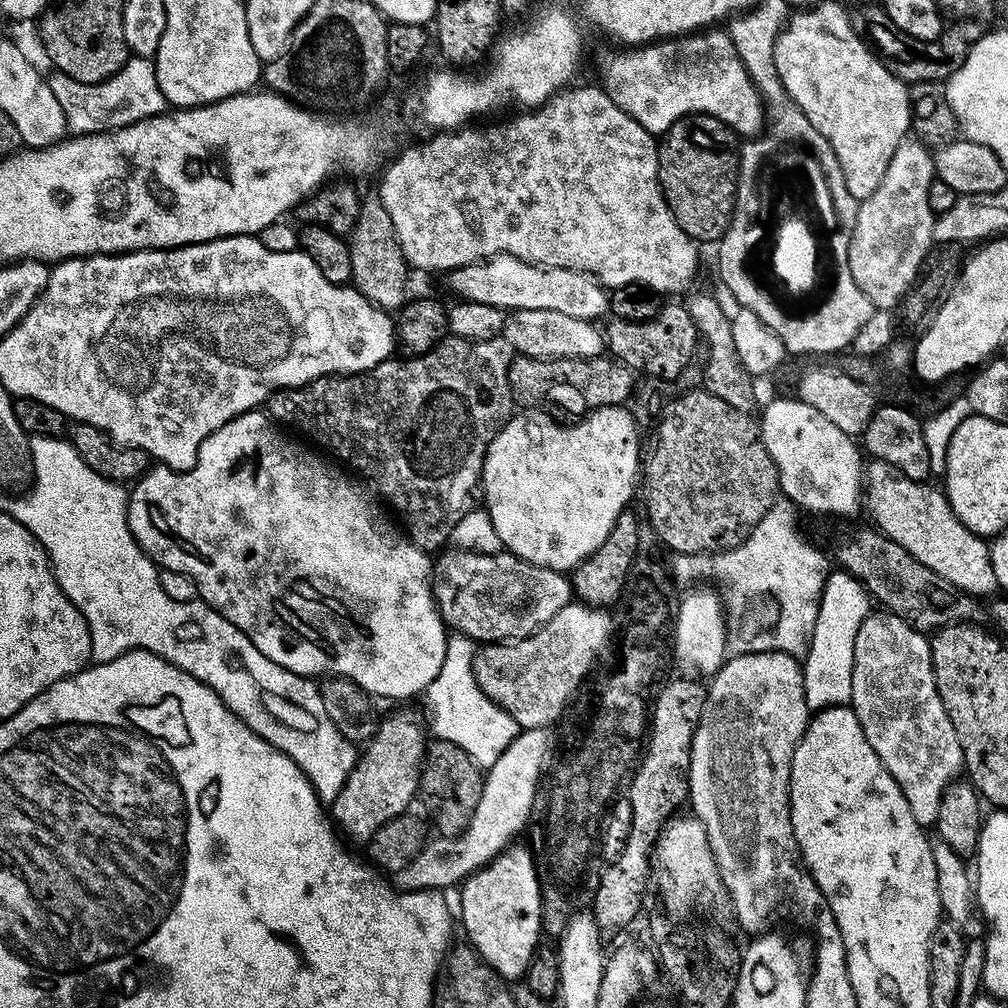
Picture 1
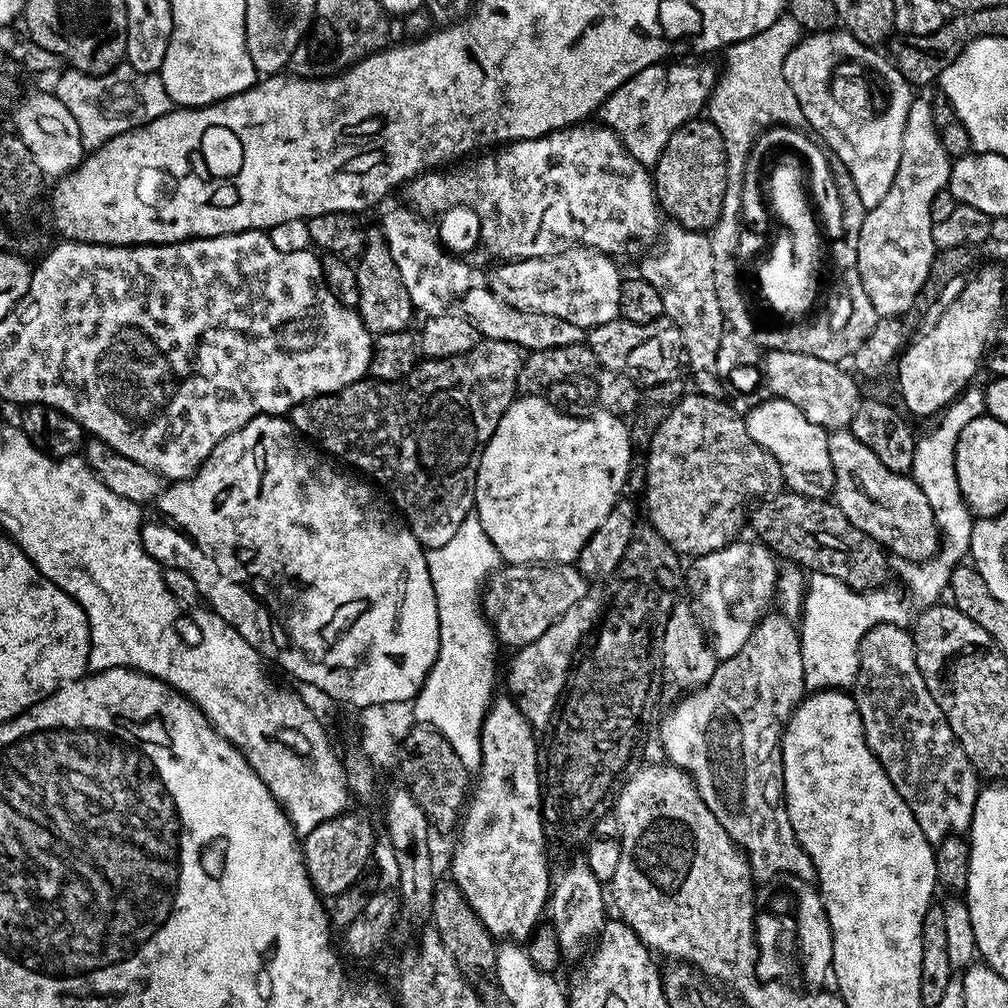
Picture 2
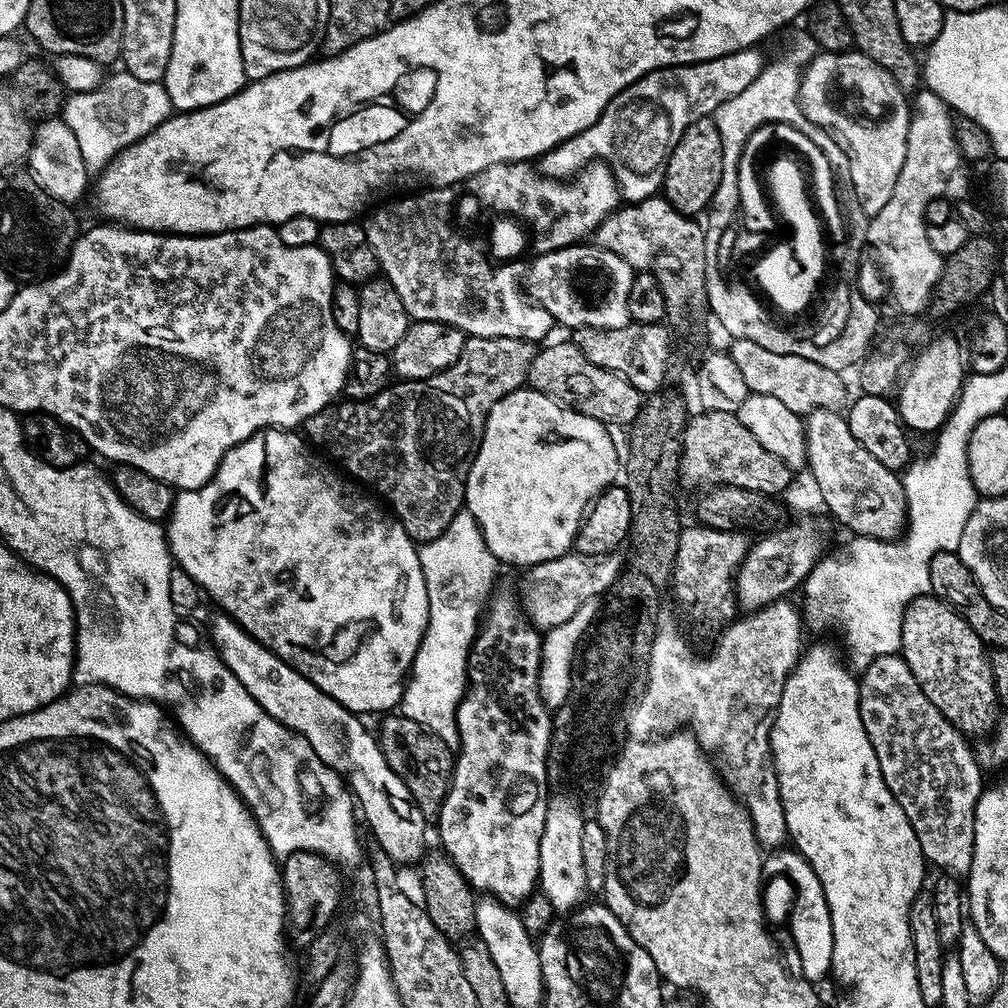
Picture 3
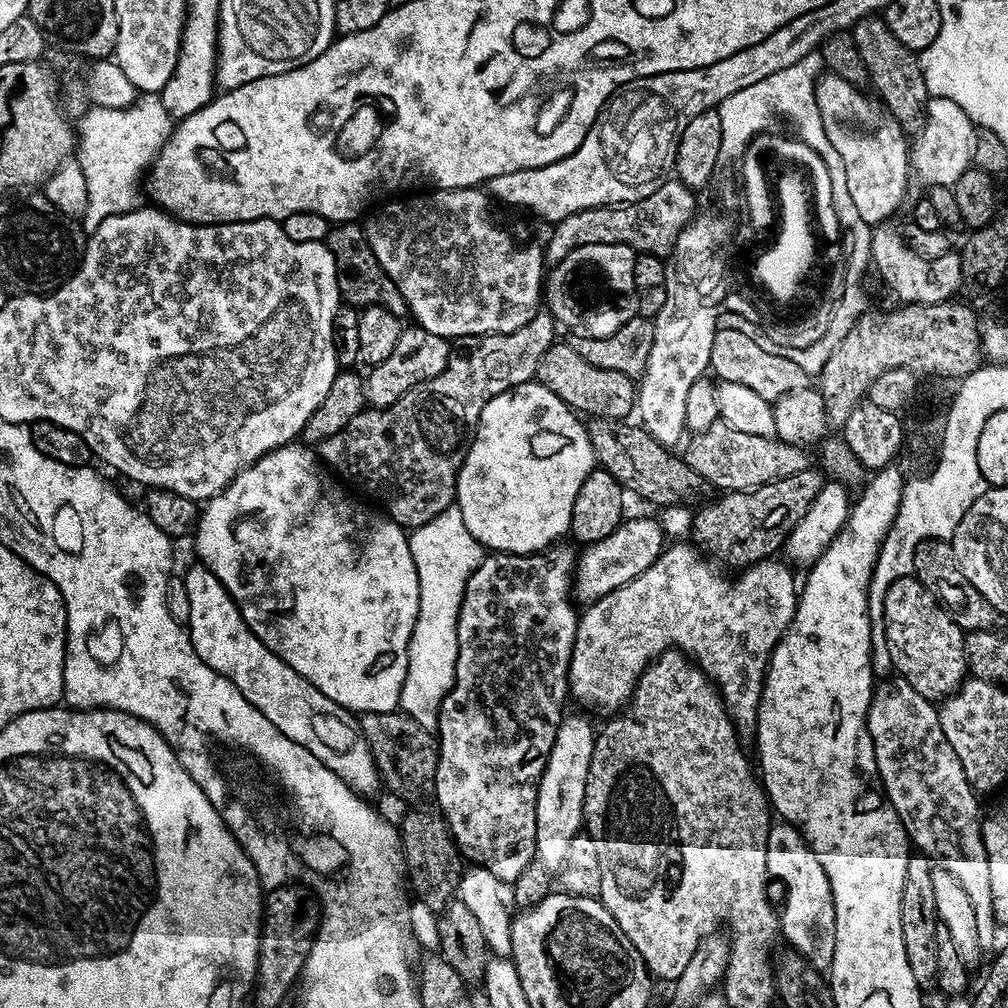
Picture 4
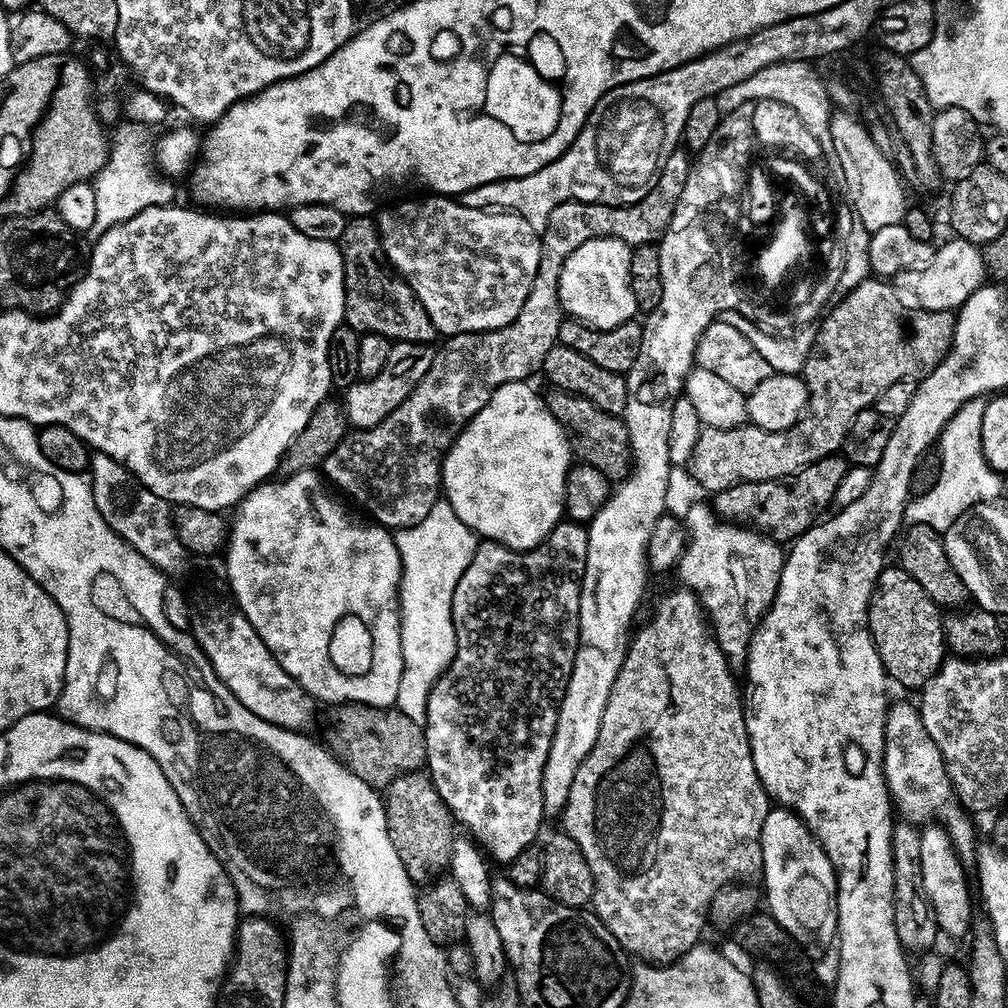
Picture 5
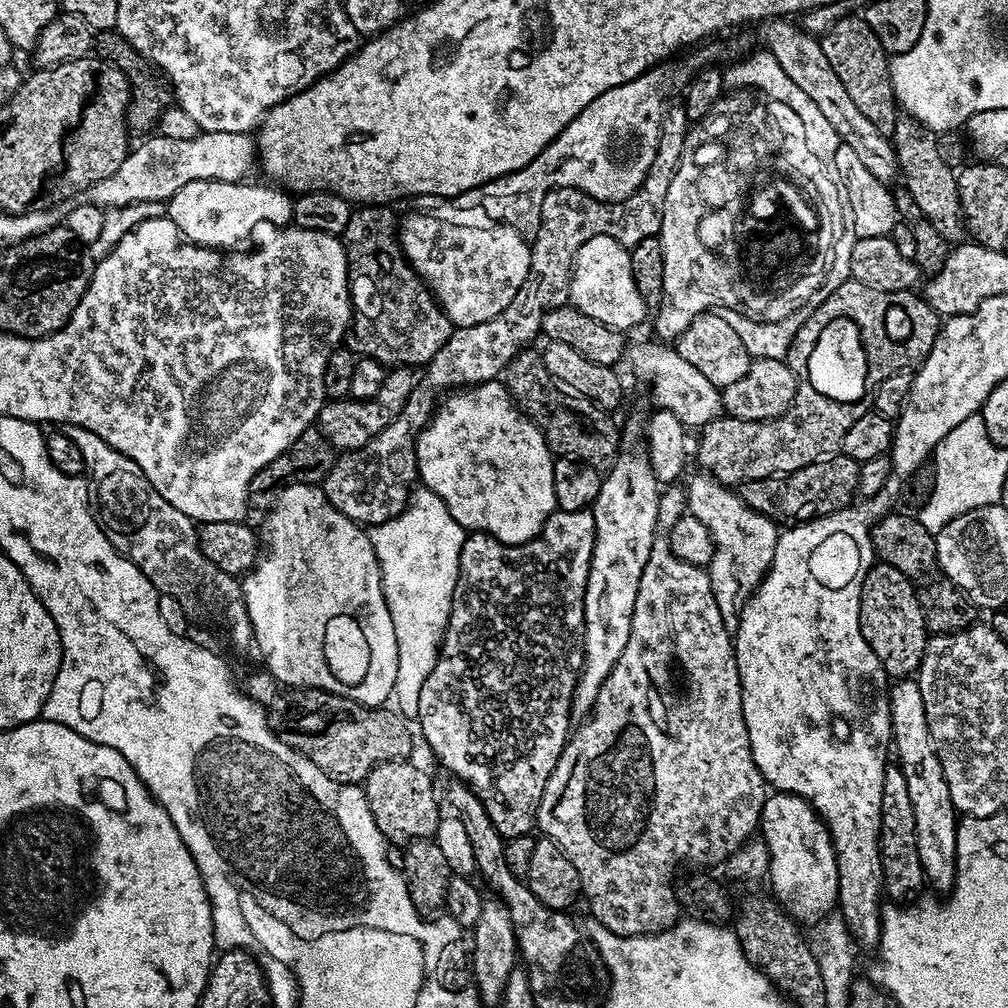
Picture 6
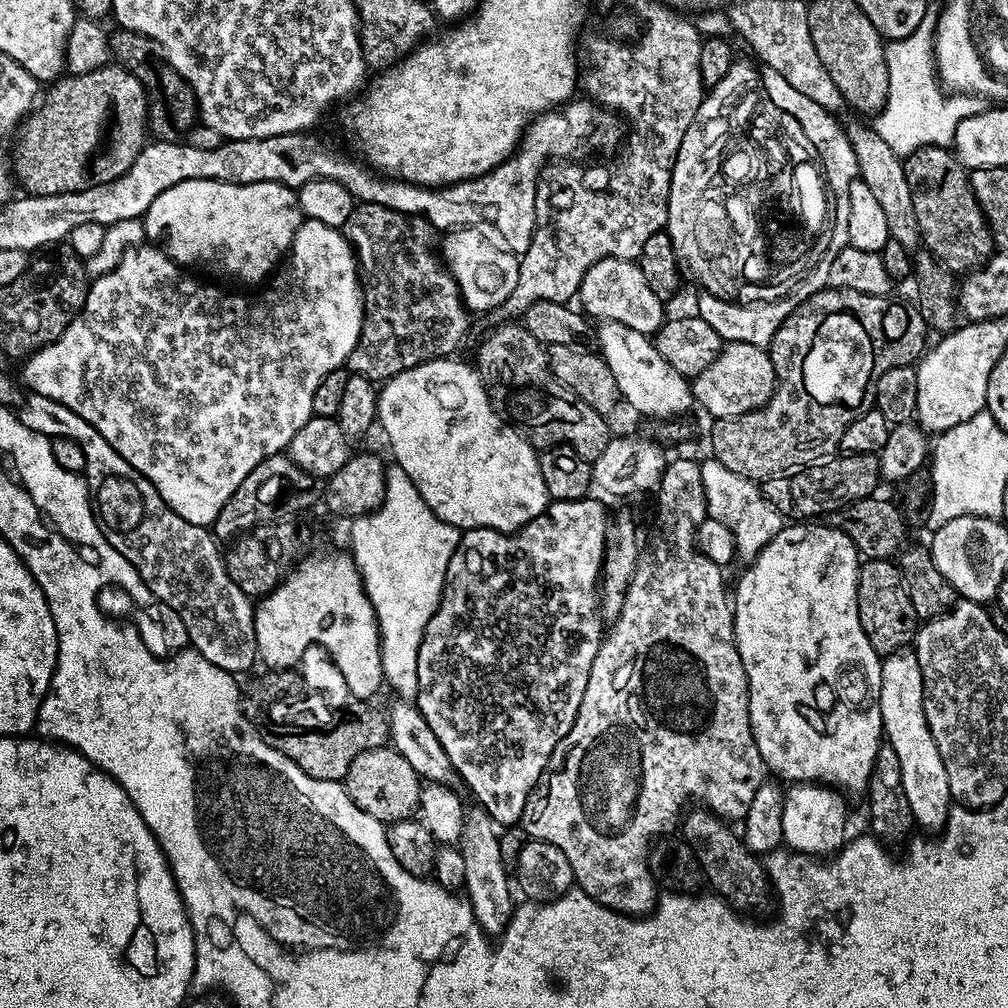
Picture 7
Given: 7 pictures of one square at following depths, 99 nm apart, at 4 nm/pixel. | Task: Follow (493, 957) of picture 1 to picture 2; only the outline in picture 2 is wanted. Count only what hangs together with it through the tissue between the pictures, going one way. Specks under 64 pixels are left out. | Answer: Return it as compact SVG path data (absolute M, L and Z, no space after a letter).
M503 695L492 700L481 726L480 769L458 828L460 841L452 852L450 880L462 890L466 902L470 902L474 914L482 918L492 937L504 942L524 942L541 923L543 916L540 915L545 915L550 899L548 856L544 853L546 825L542 815L542 760L538 755L538 744L536 748L537 733L532 724L522 710L518 710L511 695Z

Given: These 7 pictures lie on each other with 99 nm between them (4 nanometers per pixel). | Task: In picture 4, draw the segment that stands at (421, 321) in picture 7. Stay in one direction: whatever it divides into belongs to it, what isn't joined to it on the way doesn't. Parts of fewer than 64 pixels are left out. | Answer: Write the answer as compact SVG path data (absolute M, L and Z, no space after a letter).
M333 223L329 227L326 243L330 254L334 254L336 285L340 287L340 299L345 305L363 310L378 304L399 317L403 317L408 312L406 302L402 298L395 280L390 279L384 273L378 258L374 258L374 250L370 250L370 242L359 223Z

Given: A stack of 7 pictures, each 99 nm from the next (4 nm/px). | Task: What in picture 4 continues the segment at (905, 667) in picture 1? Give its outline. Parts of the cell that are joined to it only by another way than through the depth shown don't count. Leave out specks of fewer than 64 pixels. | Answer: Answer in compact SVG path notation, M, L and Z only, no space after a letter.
M884 678L884 680L875 685L872 690L872 701L868 707L868 729L870 730L870 738L874 746L874 758L876 765L880 771L880 783L884 785L884 794L888 801L894 806L894 810L898 814L898 818L902 822L902 826L908 831L909 841L913 845L916 844L921 853L927 856L929 860L935 862L939 867L944 868L950 874L954 874L954 878L962 886L962 890L966 890L966 894L970 894L970 903L974 906L974 915L978 918L978 942L981 949L988 950L988 947L996 940L996 931L998 925L996 915L992 909L992 895L990 894L990 862L986 854L986 846L984 845L984 829L982 827L982 811L980 812L980 804L978 793L972 788L970 782L967 781L966 773L962 768L961 762L958 762L958 754L954 754L954 746L950 746L950 742L946 738L946 734L942 734L942 726L940 725L940 714L937 705L931 700L927 700L922 694L918 694L918 690L914 690L914 686L910 686L908 681L903 678L895 678L896 680L888 680L892 678Z

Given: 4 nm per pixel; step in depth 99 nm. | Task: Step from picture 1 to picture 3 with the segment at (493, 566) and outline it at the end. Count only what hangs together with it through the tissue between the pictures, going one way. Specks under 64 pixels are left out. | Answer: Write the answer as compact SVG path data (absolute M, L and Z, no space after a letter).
M619 551L605 556L582 556L569 554L533 564L523 573L524 581L518 584L518 599L524 615L538 630L547 630L562 626L566 618L571 618L578 611L582 602L590 602L596 597L603 597L615 585L624 570L625 557Z

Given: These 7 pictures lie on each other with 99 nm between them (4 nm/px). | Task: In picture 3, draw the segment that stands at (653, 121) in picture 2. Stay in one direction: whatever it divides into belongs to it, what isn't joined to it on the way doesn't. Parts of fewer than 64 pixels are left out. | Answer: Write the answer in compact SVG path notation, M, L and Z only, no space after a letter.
M759 47L743 48L734 54L726 54L722 58L714 58L697 64L675 64L673 68L655 68L650 74L638 78L628 84L606 106L606 110L586 130L574 134L574 138L564 140L556 148L544 153L538 160L538 171L543 176L551 176L553 180L564 180L576 175L587 164L603 162L612 169L616 185L620 187L620 195L625 201L635 202L657 195L661 191L666 166L678 138L690 126L690 122L698 122L698 118L712 116L718 106L722 106L734 94L742 94L758 74L762 74L766 56L760 53Z

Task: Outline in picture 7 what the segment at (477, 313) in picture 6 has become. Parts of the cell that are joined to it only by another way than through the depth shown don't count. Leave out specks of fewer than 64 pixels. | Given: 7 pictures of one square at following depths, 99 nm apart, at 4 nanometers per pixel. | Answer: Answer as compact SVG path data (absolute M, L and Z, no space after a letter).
M457 226L445 231L438 244L438 252L454 282L458 282L460 297L469 313L490 314L494 309L501 308L510 294L514 294L520 277L520 256L509 252L503 243L497 242L491 235L488 237L472 227L476 226Z

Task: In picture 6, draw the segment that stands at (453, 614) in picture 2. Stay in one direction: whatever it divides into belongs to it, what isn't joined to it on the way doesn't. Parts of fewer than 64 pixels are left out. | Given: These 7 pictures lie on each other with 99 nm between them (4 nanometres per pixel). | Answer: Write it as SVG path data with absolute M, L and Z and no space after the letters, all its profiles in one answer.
M423 486L417 487L408 497L408 505L397 516L381 524L371 525L368 537L380 563L380 577L384 587L386 606L390 610L390 622L394 622L394 638L398 642L398 674L394 682L395 707L405 718L418 717L418 694L430 678L436 660L440 657L440 645L448 628L448 619L454 598L454 586L460 573L460 555L466 529L450 514L446 502Z

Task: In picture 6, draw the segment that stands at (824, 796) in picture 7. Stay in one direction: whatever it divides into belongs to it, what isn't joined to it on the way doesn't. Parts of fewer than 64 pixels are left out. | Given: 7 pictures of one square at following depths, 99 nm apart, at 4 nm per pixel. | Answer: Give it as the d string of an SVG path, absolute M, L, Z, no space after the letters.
M776 792L764 801L760 815L762 837L769 849L767 879L772 880L772 894L784 911L801 925L819 925L837 907L840 898L840 875L836 848L820 815L800 796Z

